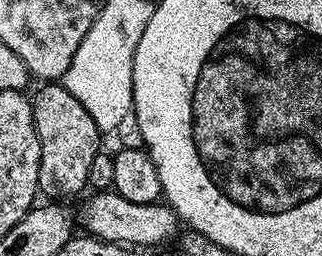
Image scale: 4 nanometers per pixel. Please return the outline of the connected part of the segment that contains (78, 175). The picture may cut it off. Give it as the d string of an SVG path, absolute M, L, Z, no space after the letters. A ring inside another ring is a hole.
M44 82L39 85L36 96L31 97L34 110L34 126L38 130L38 142L42 146L38 182L40 192L48 198L76 196L88 188L90 162L94 154L101 151L102 133L94 126L94 118L86 114L86 106L70 94L60 82Z

